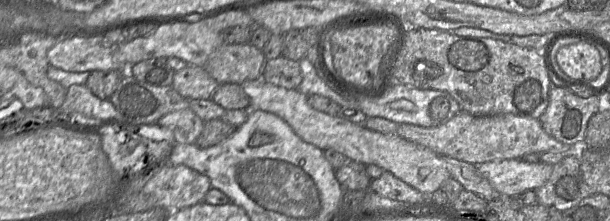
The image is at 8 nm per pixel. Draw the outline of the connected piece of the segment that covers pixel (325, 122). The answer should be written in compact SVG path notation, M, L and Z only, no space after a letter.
M262 78L260 80L246 81L241 86L250 98L250 109L259 109L279 116L303 141L321 150L334 149L345 155L348 161L355 161L364 165L377 165L424 194L432 194L440 189L442 183L450 177L444 157L431 149L403 139L397 134L382 134L369 130L364 125L357 125L340 118L337 115L329 115L316 110L307 102L307 95L301 93L298 89L275 86L263 81Z

